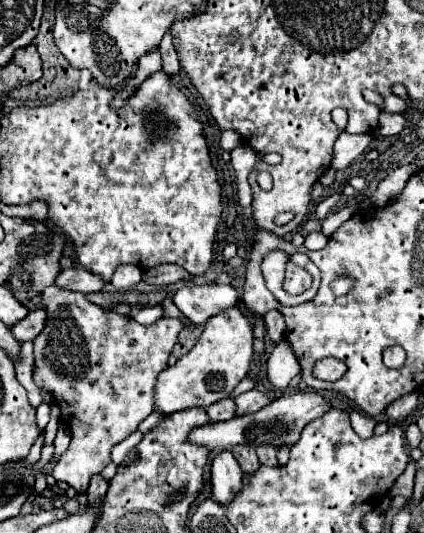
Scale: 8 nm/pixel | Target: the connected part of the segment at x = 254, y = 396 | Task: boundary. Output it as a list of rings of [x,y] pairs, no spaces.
[[[257,388],[245,392],[245,394],[239,394],[235,398],[235,416],[243,416],[243,414],[251,414],[251,412],[257,412],[261,410],[265,404],[269,404],[271,400],[267,398],[267,394],[259,392]]]

